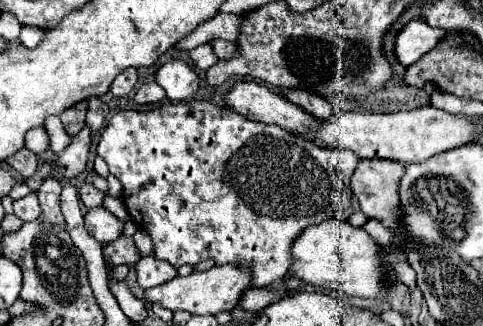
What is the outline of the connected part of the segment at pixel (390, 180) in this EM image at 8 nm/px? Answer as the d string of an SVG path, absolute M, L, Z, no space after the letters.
M358 159L356 171L352 175L352 193L358 197L362 211L368 217L380 219L386 227L398 227L398 181L404 173L404 163L392 159Z

